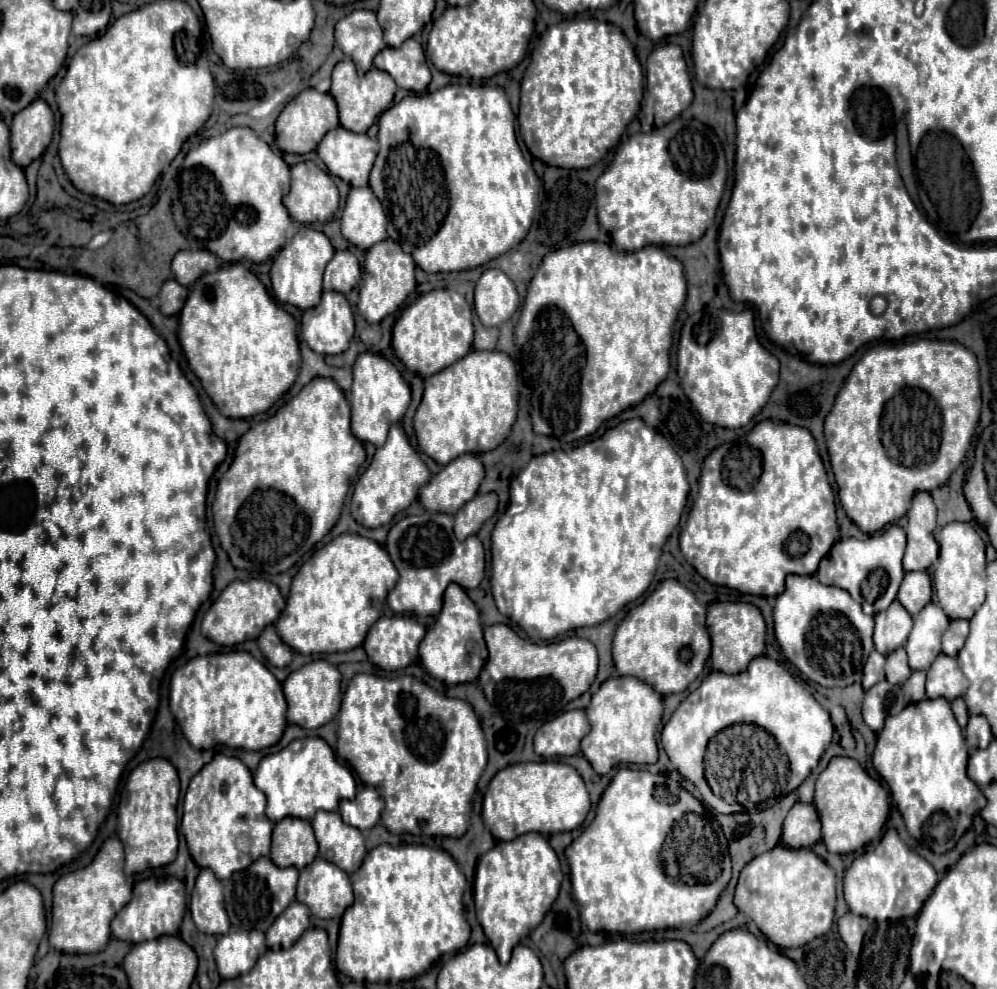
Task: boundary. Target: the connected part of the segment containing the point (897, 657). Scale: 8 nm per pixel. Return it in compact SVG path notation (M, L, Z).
M897 648L895 652L891 652L891 654L887 656L885 672L887 672L887 682L893 682L893 684L903 684L903 682L909 678L911 668L909 668L909 664L907 664L905 648Z

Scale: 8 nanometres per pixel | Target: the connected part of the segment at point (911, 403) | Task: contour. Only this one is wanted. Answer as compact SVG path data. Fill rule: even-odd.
M921 338L907 344L877 344L869 348L853 366L825 418L825 442L845 514L863 532L877 532L905 516L915 492L931 492L947 484L951 472L967 454L979 422L979 410L979 366L975 354L963 344Z

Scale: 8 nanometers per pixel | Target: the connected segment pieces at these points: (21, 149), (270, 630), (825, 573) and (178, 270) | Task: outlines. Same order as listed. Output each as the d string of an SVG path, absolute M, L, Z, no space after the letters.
M41 98L33 100L25 110L13 116L11 150L13 162L27 168L37 160L53 138L53 112Z
M267 626L261 636L257 638L257 644L263 652L263 656L273 664L273 666L287 666L291 662L291 656L293 656L293 650L281 642L281 638L277 636L275 628L273 626Z
M889 526L881 534L873 534L867 540L845 538L845 540L839 540L829 550L829 554L825 554L825 558L819 564L817 578L823 584L831 584L831 586L847 590L851 594L851 598L857 600L861 606L867 602L867 592L865 592L863 584L871 580L873 582L871 584L871 602L875 602L875 604L871 604L871 610L881 612L881 610L887 610L889 604L895 600L897 590L903 582L903 576L905 576L905 570L901 564L903 552L905 552L905 530L901 526Z
M179 250L173 258L173 276L183 286L193 284L203 272L217 270L219 260L215 254L209 254L209 250Z

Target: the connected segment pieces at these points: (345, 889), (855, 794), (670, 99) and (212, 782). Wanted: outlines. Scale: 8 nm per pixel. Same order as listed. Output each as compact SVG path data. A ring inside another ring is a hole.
M315 858L299 874L297 900L301 904L305 904L315 918L341 918L343 912L353 904L353 892L351 892L349 874L343 872L341 868L333 866L331 862L325 862L323 858Z
M847 756L831 758L827 768L819 774L815 782L813 804L823 824L823 842L833 854L855 852L857 848L879 838L889 816L887 790L877 780L873 780L857 760Z
M661 44L649 54L645 67L645 77L647 78L646 88L638 117L641 131L647 133L652 131L653 127L662 127L673 116L683 112L693 100L693 88L691 88L691 80L689 80L689 74L687 74L683 50L677 44ZM650 115L654 119L652 127L649 127Z
M215 754L213 760L205 764L199 774L193 776L193 780L189 782L187 794L183 798L181 830L185 834L185 840L195 864L201 868L209 866L221 880L227 880L237 870L245 870L249 862L255 862L261 856L269 856L273 822L265 816L265 794L261 794L255 788L249 768L239 758Z

